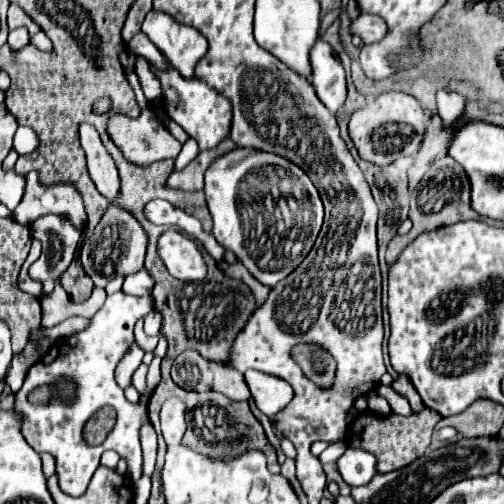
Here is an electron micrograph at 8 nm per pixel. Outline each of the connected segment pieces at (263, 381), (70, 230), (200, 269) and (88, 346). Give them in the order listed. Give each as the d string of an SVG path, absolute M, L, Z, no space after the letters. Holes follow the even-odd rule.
M247 370L245 382L251 390L251 396L253 396L257 408L267 416L277 414L293 398L291 386L285 380L279 380L277 376L257 372L257 370Z
M47 214L31 224L31 232L41 240L43 252L37 262L31 264L29 274L43 284L43 290L51 292L55 282L71 264L81 240L81 230L73 228L65 218Z
M165 230L159 236L157 252L169 274L179 280L203 280L207 274L207 266L197 244L179 230Z
M117 292L113 296L107 296L103 308L89 320L89 326L81 330L81 334L71 334L69 338L63 338L59 346L55 346L39 362L35 362L35 366L27 373L23 388L15 392L13 410L23 418L21 434L25 436L27 444L35 452L39 454L47 452L57 460L59 486L69 496L81 496L85 492L93 472L99 468L99 458L105 450L115 450L131 466L131 482L137 482L143 474L139 426L143 426L143 422L149 422L147 406L143 406L141 402L137 404L129 402L123 390L117 386L113 372L115 372L115 366L119 364L119 358L123 358L125 352L135 342L133 330L135 322L153 310L154 304L150 294L137 297ZM51 370L63 370L63 372L51 372ZM62 377L79 384L79 398L75 402L71 404L49 402L49 404L37 404L37 406L27 402L27 392L41 385L52 385ZM103 406L113 406L117 410L115 428L109 432L103 444L89 446L83 438L83 428L87 420Z

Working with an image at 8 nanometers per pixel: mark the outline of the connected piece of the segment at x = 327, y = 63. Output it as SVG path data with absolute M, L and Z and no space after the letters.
M317 40L311 48L311 68L311 84L315 94L319 94L319 100L335 114L347 94L345 72L333 48L325 40Z

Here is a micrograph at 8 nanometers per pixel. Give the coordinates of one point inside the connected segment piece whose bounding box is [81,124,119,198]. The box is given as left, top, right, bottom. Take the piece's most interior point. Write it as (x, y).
(101, 167)

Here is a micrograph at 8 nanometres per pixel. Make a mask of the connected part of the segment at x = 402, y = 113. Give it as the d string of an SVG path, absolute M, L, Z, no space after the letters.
M387 92L375 98L373 104L351 114L349 136L363 160L385 166L401 156L411 156L419 148L427 120L429 118L423 114L423 108L413 96L403 92Z

